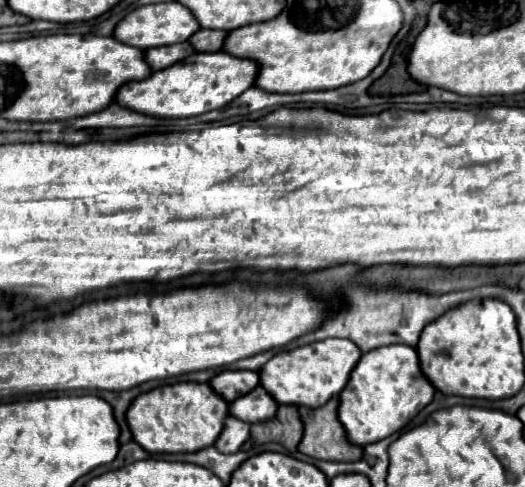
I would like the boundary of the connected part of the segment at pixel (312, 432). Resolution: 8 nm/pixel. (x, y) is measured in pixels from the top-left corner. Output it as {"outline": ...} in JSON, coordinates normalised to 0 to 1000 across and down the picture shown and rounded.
{"outline":[[[646,815],[623,823],[623,832],[604,840],[570,836],[573,860],[581,869],[581,893],[570,910],[570,926],[619,947],[684,947],[691,938],[691,918],[672,914],[642,856]]]}

